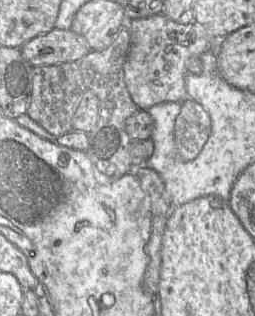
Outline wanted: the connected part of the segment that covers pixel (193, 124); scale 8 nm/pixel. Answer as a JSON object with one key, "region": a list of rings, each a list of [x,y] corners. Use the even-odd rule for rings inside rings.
{"region":[[[186,97],[175,119],[174,143],[177,159],[182,162],[194,160],[201,152],[211,132],[208,112],[193,99]]]}

